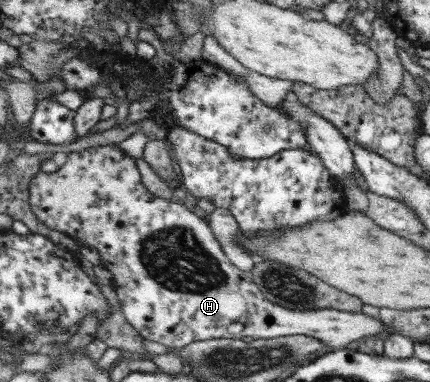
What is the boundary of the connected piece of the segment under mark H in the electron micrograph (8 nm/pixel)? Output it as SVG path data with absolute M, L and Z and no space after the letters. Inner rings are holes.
M118 145L90 147L84 151L70 152L67 154L66 162L56 172L45 173L38 171L31 178L29 184L29 204L32 213L37 216L40 222L46 224L47 227L66 233L70 238L80 242L82 245L98 250L101 265L109 269L110 274L113 276L112 284L114 288L117 288L117 298L122 306L121 309L125 314L125 319L140 333L143 340L147 339L148 341L162 344L168 348L182 348L192 342L211 340L214 338L242 339L244 336L251 336L252 339L262 339L303 334L304 336L316 338L322 341L322 343L326 343L328 347L334 348L334 351L337 351L344 349L352 341L375 336L383 330L388 330L391 334L396 333L389 324L383 324L380 319L374 319L374 317L364 315L361 312L346 312L331 308L297 311L284 308L282 305L274 304L266 300L266 297L261 293L261 289L254 284L254 281L244 275L243 270L240 270L229 261L229 258L222 250L221 244L214 236L208 222L198 217L198 214L190 212L181 202L170 202L170 200L163 200L162 198L153 196L142 183L140 172L136 167L136 163L134 163L134 158L126 155Z

